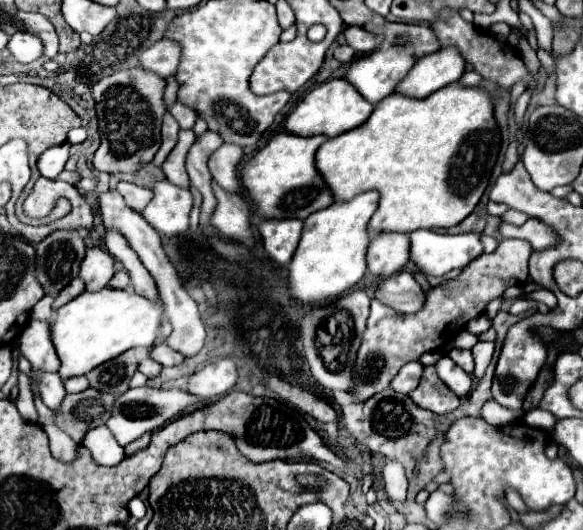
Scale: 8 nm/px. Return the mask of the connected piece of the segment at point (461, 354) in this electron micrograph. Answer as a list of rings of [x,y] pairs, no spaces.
[[[454,348],[448,356],[450,356],[460,368],[464,368],[468,374],[472,374],[472,370],[474,370],[474,360],[472,360],[472,352],[470,352],[470,350]]]

